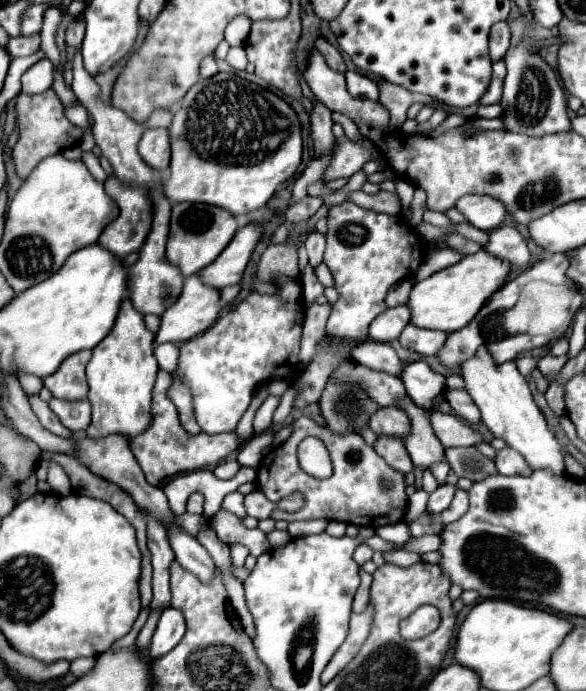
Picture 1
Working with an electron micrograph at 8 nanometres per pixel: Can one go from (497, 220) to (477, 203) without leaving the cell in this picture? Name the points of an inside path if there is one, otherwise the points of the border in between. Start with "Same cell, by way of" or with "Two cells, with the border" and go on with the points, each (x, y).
Same cell, by way of (487, 212)

